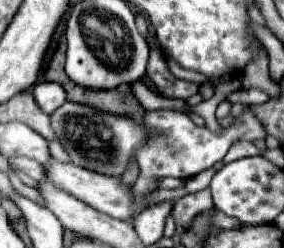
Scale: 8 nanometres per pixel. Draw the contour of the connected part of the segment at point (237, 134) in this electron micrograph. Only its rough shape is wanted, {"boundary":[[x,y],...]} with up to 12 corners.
{"boundary":[[250,107],[220,131],[184,111],[148,111],[132,191],[156,179],[190,179],[222,161],[232,143],[266,139]]}

